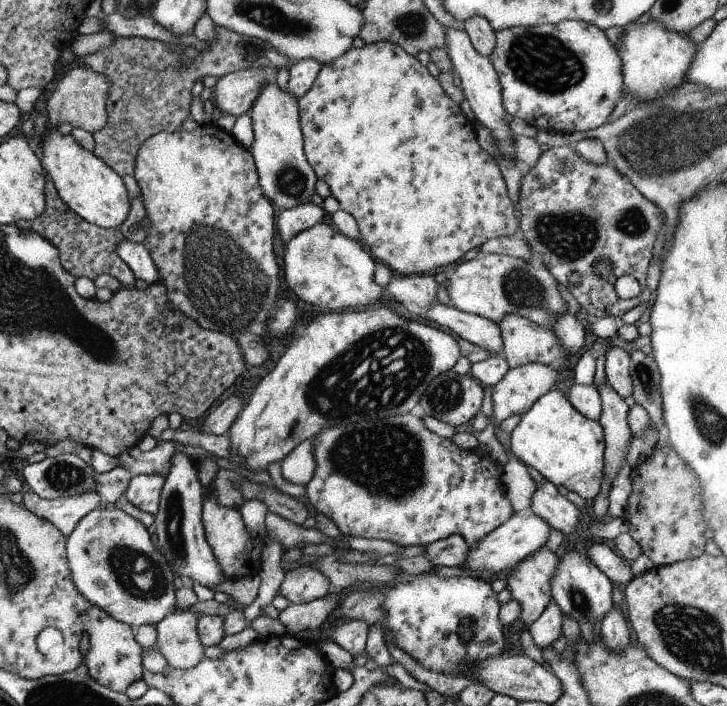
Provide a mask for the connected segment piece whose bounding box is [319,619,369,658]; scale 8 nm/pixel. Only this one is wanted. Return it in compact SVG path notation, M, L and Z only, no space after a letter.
M350 619L349 622L342 622L342 624L324 625L319 629L319 633L322 640L326 638L336 642L356 658L356 654L359 655L365 650L368 629L369 625L366 621Z

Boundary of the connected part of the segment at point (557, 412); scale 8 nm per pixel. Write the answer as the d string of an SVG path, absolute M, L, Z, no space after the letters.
M560 390L541 396L524 416L510 436L515 456L533 473L556 486L576 492L584 500L594 500L603 480L605 436L599 421L586 418L570 404Z

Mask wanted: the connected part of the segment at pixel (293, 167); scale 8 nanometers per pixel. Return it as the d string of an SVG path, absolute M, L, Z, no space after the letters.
M274 79L266 83L253 102L249 115L253 124L254 140L248 149L253 153L258 174L261 175L261 189L278 208L294 208L306 201L315 193L314 185L318 180L316 172L310 166L308 156L305 154L305 139L301 126L301 115L297 99L290 91L281 89Z

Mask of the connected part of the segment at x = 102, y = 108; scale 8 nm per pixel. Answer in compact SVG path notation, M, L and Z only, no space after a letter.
M88 65L70 68L47 101L47 127L58 127L68 121L72 123L73 128L80 127L92 134L99 131L107 123L107 98L110 86L111 80L104 73L97 73Z

